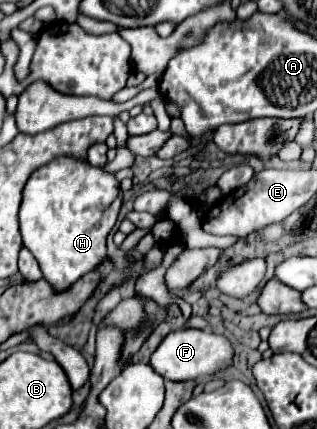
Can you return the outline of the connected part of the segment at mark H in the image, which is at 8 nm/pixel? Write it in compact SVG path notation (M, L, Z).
M66 156L52 160L50 164L38 168L30 176L20 206L20 230L24 246L38 260L42 276L54 288L54 292L68 290L78 278L96 270L106 260L106 236L116 224L120 210L118 194L120 194L120 182L104 168L94 168L88 162L80 162Z

